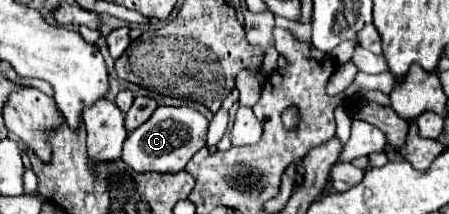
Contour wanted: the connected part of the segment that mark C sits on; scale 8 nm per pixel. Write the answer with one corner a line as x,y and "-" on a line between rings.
157,107
141,127
127,135
121,157
131,169
139,173
157,171
175,175
185,169
185,165
201,147
205,147
207,125
207,119
191,107

